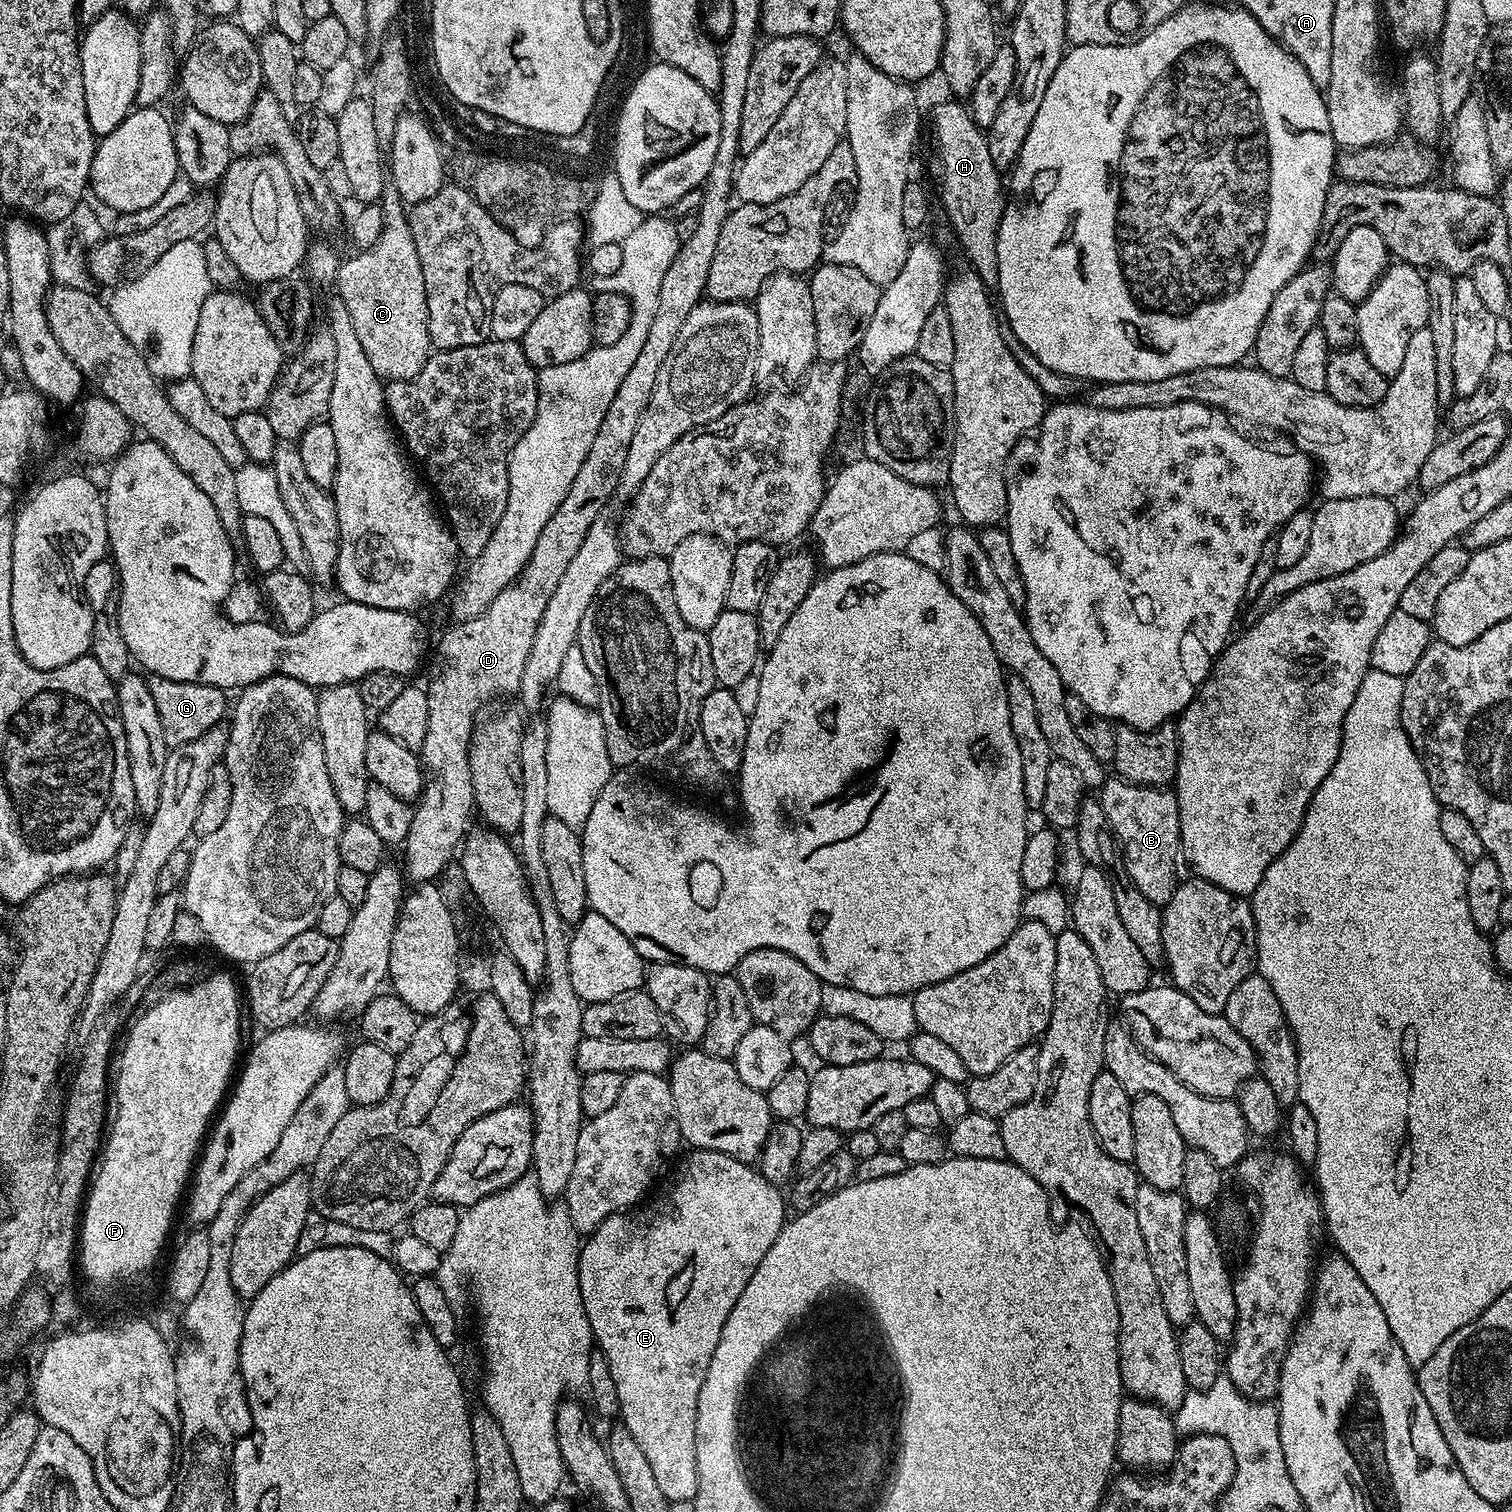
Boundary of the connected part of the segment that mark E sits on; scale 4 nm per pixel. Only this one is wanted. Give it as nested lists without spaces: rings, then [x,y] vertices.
[[[696,1150],[684,1164],[676,1185],[672,1188],[668,1200],[656,1200],[653,1204],[633,1207],[631,1210],[616,1212],[606,1218],[600,1225],[587,1233],[580,1246],[578,1262],[578,1286],[582,1290],[582,1306],[586,1306],[586,1318],[592,1327],[592,1338],[595,1347],[603,1352],[606,1362],[610,1362],[610,1374],[614,1374],[614,1386],[618,1390],[620,1403],[619,1419],[634,1434],[638,1447],[646,1453],[650,1461],[654,1478],[662,1494],[670,1501],[695,1501],[698,1482],[698,1458],[696,1457],[696,1423],[698,1422],[698,1390],[702,1390],[702,1382],[706,1382],[706,1372],[710,1370],[710,1358],[714,1358],[714,1349],[722,1338],[722,1326],[726,1326],[726,1318],[730,1318],[730,1310],[734,1310],[734,1302],[742,1290],[746,1290],[746,1282],[758,1270],[758,1262],[770,1246],[774,1246],[774,1238],[784,1229],[786,1200],[780,1197],[781,1189],[768,1181],[753,1165],[738,1162],[738,1158],[730,1158],[730,1154],[718,1154],[714,1150]]]

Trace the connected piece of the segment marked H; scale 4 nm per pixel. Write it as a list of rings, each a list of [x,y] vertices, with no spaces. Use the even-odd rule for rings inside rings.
[[[948,98],[945,104],[940,104],[932,112],[932,136],[936,139],[936,172],[940,175],[940,196],[944,199],[944,208],[948,211],[948,220],[952,223],[953,228],[956,230],[956,238],[964,247],[965,252],[968,254],[969,260],[972,262],[970,265],[971,271],[982,278],[982,282],[989,290],[999,289],[998,284],[998,226],[1002,222],[1002,214],[1004,213],[1004,206],[1006,203],[1006,188],[1000,185],[1000,176],[1002,176],[1001,169],[994,166],[994,158],[990,158],[990,146],[988,145],[988,138],[985,129],[979,128],[974,122],[971,111],[967,107],[964,108],[963,103],[957,102],[955,99]]]

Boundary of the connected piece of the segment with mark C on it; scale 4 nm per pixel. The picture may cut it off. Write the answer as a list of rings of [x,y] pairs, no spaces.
[[[392,186],[385,187],[378,203],[384,215],[382,235],[374,246],[357,251],[357,256],[349,260],[347,257],[341,263],[336,269],[335,284],[340,291],[337,292],[339,300],[346,302],[348,317],[354,322],[356,340],[362,342],[362,354],[369,360],[373,373],[385,381],[413,380],[424,369],[434,351],[428,329],[426,282],[422,282],[422,262],[418,262],[418,249],[414,247],[414,234],[410,234],[408,212],[398,190]]]

